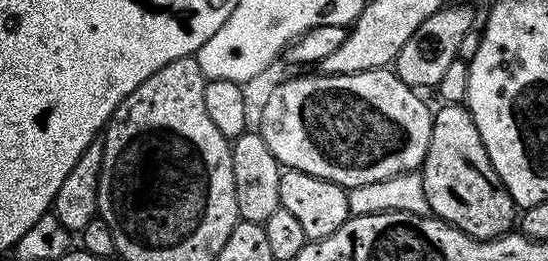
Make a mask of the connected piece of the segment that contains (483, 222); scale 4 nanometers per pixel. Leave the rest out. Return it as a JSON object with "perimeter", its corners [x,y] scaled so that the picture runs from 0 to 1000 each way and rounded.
{"perimeter":[[[808,395],[801,406],[803,418],[796,414],[790,433],[783,579],[768,636],[776,762],[781,766],[785,812],[874,923],[898,923],[901,908],[916,908],[942,858],[940,766],[929,747],[922,701],[914,701],[885,579],[885,548],[878,548],[878,502],[870,502],[870,471],[863,471],[863,441],[854,425],[850,398]]]}

